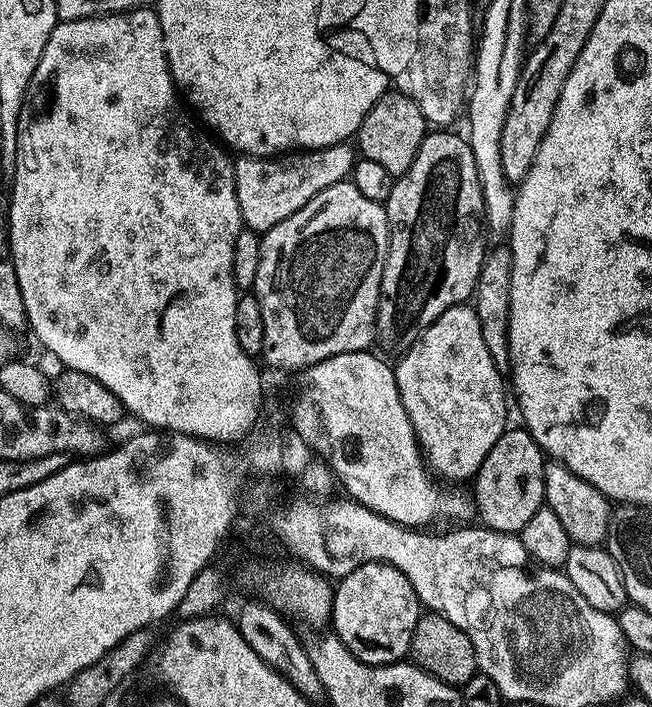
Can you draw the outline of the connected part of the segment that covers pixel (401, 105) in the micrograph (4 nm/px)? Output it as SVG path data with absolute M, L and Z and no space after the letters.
M389 90L382 98L378 98L370 114L366 114L362 126L355 134L354 144L363 159L379 162L383 168L390 170L393 178L398 178L406 174L406 170L410 170L418 154L418 146L422 146L429 131L428 121L413 100L406 94Z

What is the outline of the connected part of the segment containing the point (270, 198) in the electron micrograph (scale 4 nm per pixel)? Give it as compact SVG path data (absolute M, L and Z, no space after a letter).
M348 142L325 148L296 150L275 158L241 155L235 161L234 170L234 190L241 225L257 234L268 232L278 226L278 222L290 218L290 214L302 210L314 194L322 194L322 190L330 186L345 183L351 177L357 159L357 149Z

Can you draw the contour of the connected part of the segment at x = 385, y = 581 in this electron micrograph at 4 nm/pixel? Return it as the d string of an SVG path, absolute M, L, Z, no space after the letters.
M363 564L350 574L339 577L332 594L331 631L362 662L367 664L399 664L408 656L414 626L422 614L422 605L410 578L389 564Z

